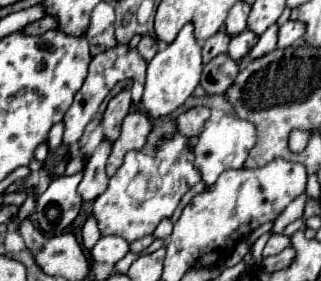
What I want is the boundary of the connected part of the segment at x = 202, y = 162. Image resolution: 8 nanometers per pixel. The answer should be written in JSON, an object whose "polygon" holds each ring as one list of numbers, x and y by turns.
{"polygon":[[224,115,218,121,206,121,204,131,198,137,198,143,194,147,196,153,196,167,202,173,202,179,206,185,214,185,218,175,228,169,240,169,250,153,250,149,256,143,256,129,246,119,240,119,236,115]]}

